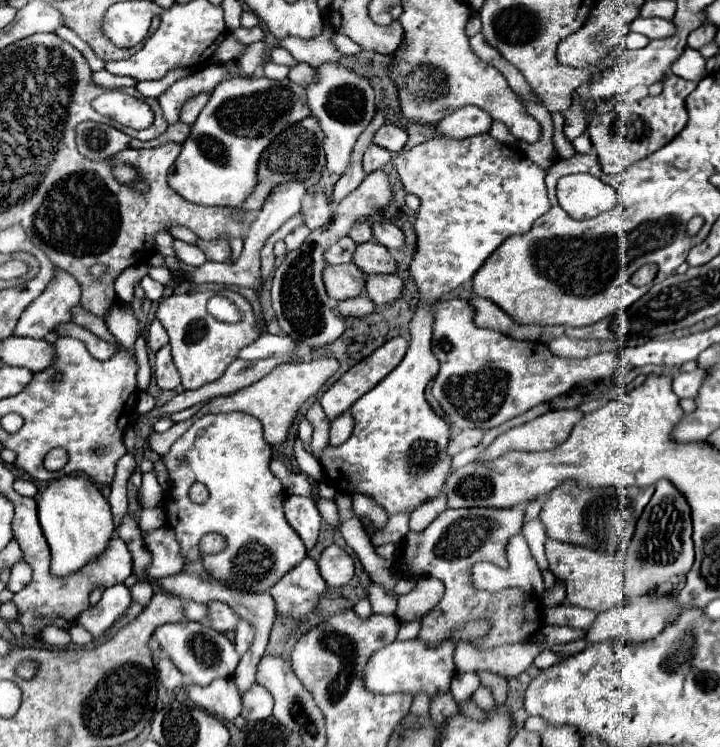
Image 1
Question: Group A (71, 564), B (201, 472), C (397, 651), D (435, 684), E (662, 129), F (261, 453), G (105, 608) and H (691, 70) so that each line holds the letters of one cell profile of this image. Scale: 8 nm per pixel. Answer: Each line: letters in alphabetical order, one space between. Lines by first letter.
A
B F
C D
E
G
H

